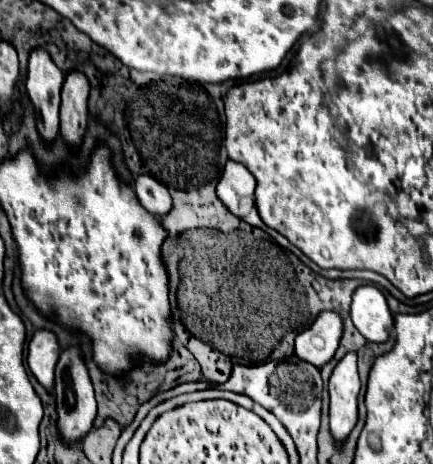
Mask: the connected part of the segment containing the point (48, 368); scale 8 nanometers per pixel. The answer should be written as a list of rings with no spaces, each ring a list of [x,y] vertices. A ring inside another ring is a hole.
[[[39,330],[33,334],[29,342],[29,354],[27,354],[27,364],[33,376],[45,386],[47,392],[53,394],[53,384],[55,384],[55,366],[59,360],[59,344],[55,334],[47,330]]]

